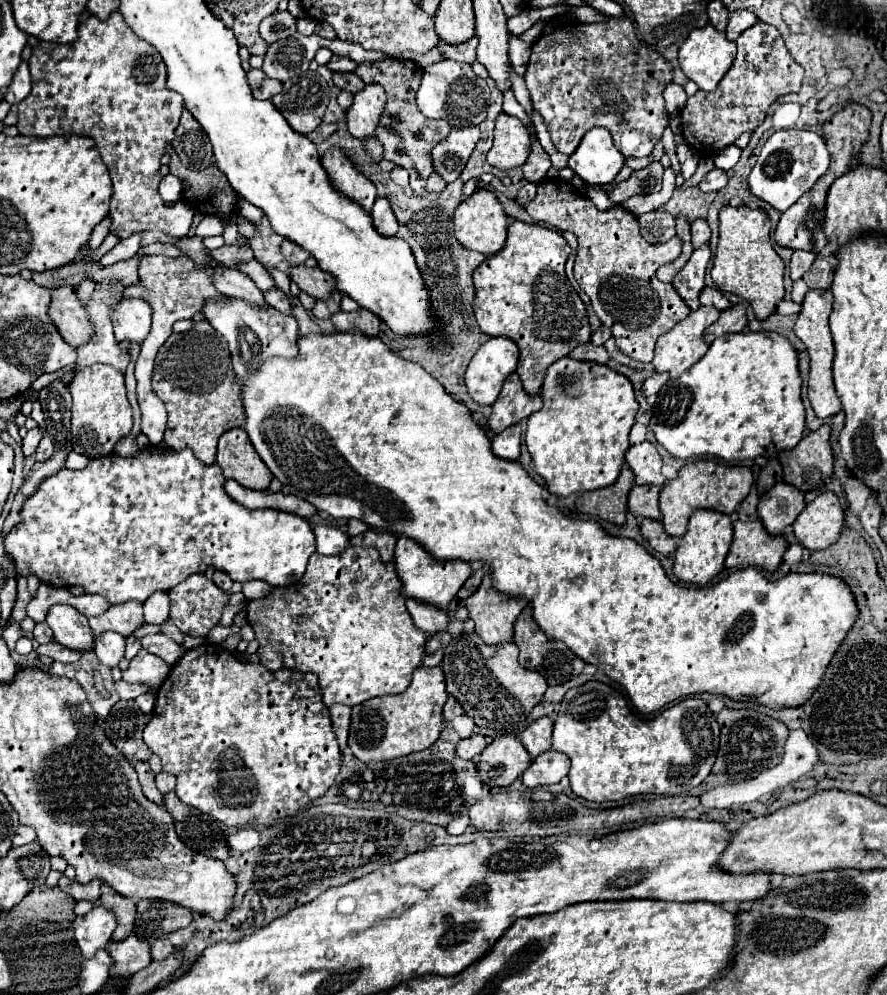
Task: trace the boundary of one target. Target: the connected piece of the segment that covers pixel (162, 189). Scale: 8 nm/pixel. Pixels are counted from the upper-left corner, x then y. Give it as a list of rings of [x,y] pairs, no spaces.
[[[167,174],[161,184],[159,184],[159,194],[165,202],[173,204],[173,202],[179,202],[183,198],[183,184],[179,180],[179,176],[173,176],[173,174]]]

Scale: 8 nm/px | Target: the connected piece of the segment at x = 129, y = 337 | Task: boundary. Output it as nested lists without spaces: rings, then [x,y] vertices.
[[[123,298],[111,306],[117,342],[143,342],[151,328],[151,306],[139,298]]]

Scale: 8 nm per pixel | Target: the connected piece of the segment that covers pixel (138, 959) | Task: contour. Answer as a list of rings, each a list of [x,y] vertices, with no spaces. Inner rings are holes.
[[[127,936],[121,942],[111,940],[107,946],[107,952],[113,960],[111,966],[111,976],[121,976],[121,978],[129,978],[135,972],[147,968],[147,964],[151,964],[151,952],[149,952],[149,944],[145,940],[139,940],[137,936]]]

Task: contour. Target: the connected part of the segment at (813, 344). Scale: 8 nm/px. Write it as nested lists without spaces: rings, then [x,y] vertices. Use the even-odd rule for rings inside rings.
[[[809,290],[805,294],[805,300],[801,304],[801,312],[799,318],[795,322],[795,334],[797,338],[807,346],[809,358],[811,358],[811,372],[809,372],[809,400],[811,406],[815,410],[815,414],[819,418],[829,418],[835,416],[837,412],[841,412],[841,400],[835,392],[835,384],[833,384],[833,374],[831,374],[831,366],[833,366],[833,338],[829,332],[829,314],[833,308],[833,294],[829,290]]]

